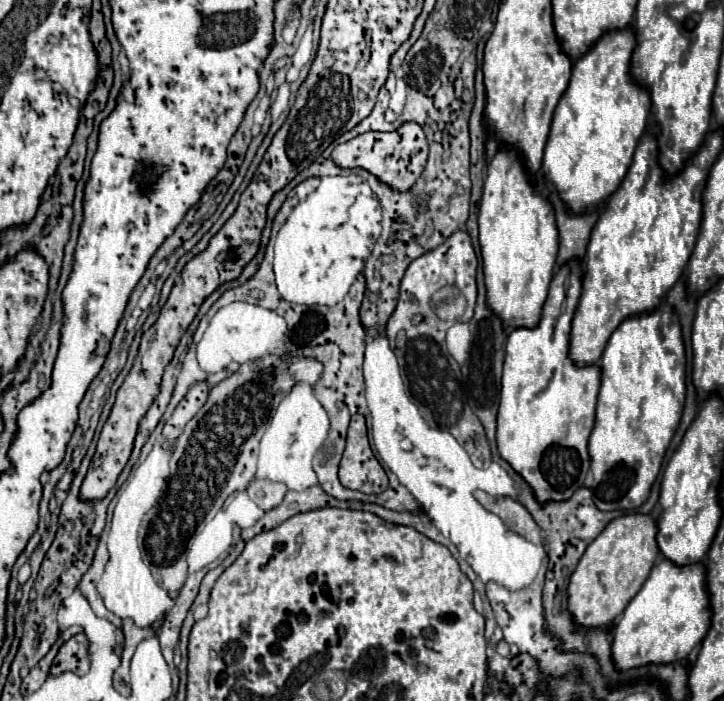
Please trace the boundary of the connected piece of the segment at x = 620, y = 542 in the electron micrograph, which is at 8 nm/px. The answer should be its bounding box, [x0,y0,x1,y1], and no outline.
[568,513,660,629]

